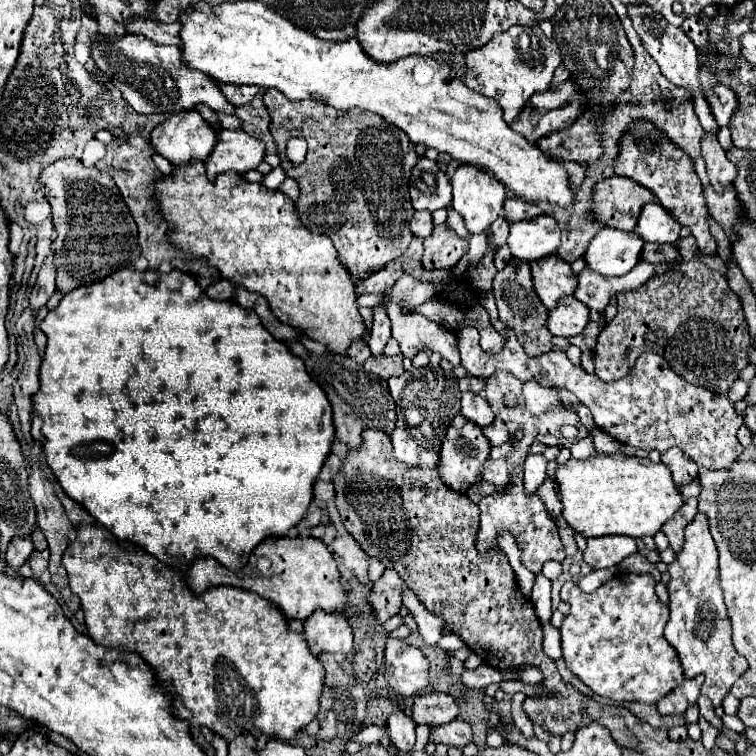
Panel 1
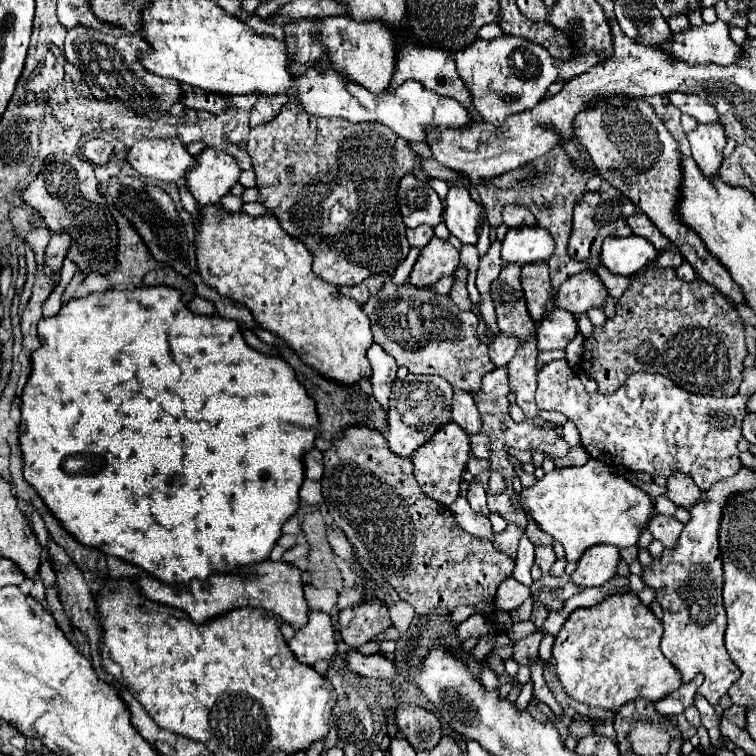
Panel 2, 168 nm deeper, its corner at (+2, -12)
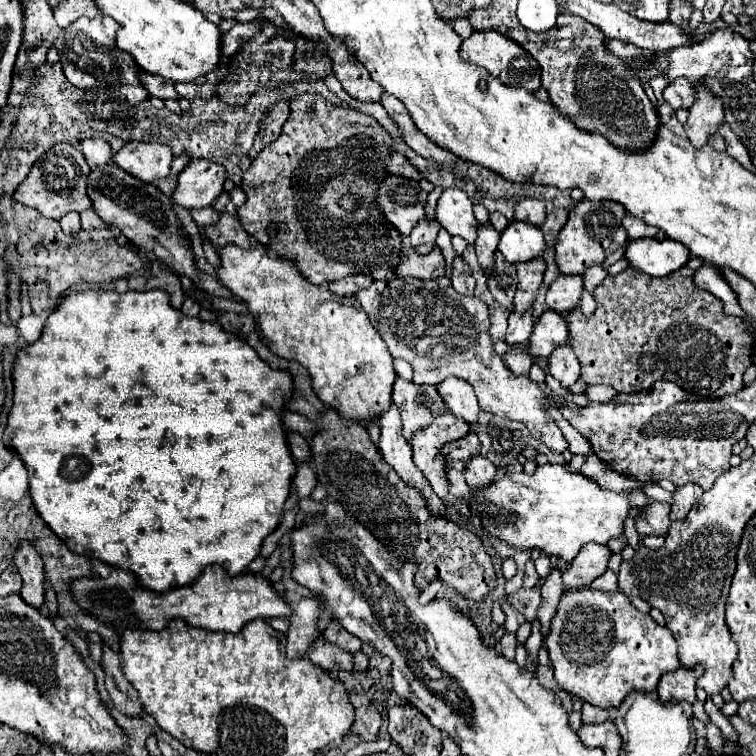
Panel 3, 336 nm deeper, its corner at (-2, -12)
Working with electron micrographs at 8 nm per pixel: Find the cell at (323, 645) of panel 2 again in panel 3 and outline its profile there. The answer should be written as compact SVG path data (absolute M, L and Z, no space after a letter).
M300 598L298 602L288 602L292 608L290 628L286 632L286 654L290 658L306 656L306 648L320 636L316 620L320 616L320 606L316 598Z

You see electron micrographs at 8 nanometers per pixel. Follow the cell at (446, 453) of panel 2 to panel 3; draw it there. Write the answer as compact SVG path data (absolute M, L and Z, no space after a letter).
M450 412L438 416L432 420L432 424L428 424L426 428L418 430L414 434L412 444L412 452L414 452L414 464L418 470L422 470L422 474L426 476L426 480L430 482L432 490L436 496L440 496L442 500L448 494L448 478L446 478L446 460L442 460L442 456L438 456L442 444L448 444L450 440L458 440L462 436L466 436L470 432L470 424L462 418L452 416Z

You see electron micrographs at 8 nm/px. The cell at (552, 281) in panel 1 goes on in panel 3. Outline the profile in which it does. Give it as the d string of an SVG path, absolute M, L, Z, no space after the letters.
M534 258L530 262L520 262L516 264L516 274L518 274L518 288L514 296L514 312L522 312L522 308L530 308L536 292L542 284L542 274L546 270L546 262L542 258Z

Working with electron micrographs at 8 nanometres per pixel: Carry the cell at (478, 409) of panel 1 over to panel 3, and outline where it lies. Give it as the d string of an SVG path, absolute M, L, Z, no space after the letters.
M446 378L438 386L438 394L442 396L444 404L450 408L450 412L454 416L464 418L472 426L476 424L480 406L478 406L478 400L476 400L470 384L466 384L464 380L458 380L458 378Z

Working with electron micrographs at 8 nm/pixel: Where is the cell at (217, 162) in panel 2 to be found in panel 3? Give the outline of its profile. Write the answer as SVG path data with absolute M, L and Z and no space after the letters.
M190 160L178 174L172 200L188 210L206 208L222 194L224 180L226 172L220 164L210 160Z

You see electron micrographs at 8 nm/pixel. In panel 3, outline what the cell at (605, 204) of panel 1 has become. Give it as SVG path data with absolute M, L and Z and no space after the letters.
M582 200L582 202L574 204L574 208L570 210L570 216L568 216L568 222L558 232L558 238L554 244L556 246L556 264L558 264L560 274L564 274L564 276L584 274L586 268L602 264L608 254L612 254L620 246L624 246L628 240L626 230L620 224L624 214L626 212L622 212L620 204L610 204L608 200L604 200L604 202Z

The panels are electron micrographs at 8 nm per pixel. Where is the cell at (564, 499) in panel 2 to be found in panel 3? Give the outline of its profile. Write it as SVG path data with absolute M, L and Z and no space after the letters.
M538 464L534 474L500 474L492 484L484 488L470 490L472 500L468 502L470 512L478 516L486 528L486 532L502 542L506 542L514 550L540 550L546 556L564 558L566 562L574 560L580 548L588 542L606 544L610 538L624 532L624 520L628 518L628 500L626 494L616 494L610 490L602 490L596 482L588 480L578 472L568 472L562 464Z

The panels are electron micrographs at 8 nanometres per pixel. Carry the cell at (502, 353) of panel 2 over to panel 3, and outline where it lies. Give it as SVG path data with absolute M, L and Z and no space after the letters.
M528 308L526 312L512 312L508 318L508 334L506 334L506 342L508 344L524 344L528 342L530 334L532 334L532 308Z

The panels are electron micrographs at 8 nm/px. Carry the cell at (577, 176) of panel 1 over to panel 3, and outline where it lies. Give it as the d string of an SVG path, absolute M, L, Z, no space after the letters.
M392 152L392 156L386 160L386 168L390 170L390 174L400 174L412 180L420 180L418 172L414 172L414 168L410 168L410 162L404 156L398 156L398 152Z

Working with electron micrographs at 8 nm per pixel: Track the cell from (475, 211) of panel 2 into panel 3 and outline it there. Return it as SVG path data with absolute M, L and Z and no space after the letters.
M446 188L436 206L438 224L450 234L460 236L468 244L474 244L478 220L472 214L472 202L460 188Z

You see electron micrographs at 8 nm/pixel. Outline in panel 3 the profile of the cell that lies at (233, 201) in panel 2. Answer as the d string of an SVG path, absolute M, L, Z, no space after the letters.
M210 206L208 208L200 208L200 210L190 210L190 214L192 214L192 220L196 222L196 226L200 226L200 228L204 228L206 224L212 224L220 216Z

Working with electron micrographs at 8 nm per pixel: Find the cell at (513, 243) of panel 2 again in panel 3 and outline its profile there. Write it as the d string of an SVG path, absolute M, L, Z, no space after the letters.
M512 220L504 228L504 232L500 234L500 242L498 242L498 250L512 264L538 258L542 256L544 248L546 244L544 244L542 230L534 224L518 222L518 220Z

